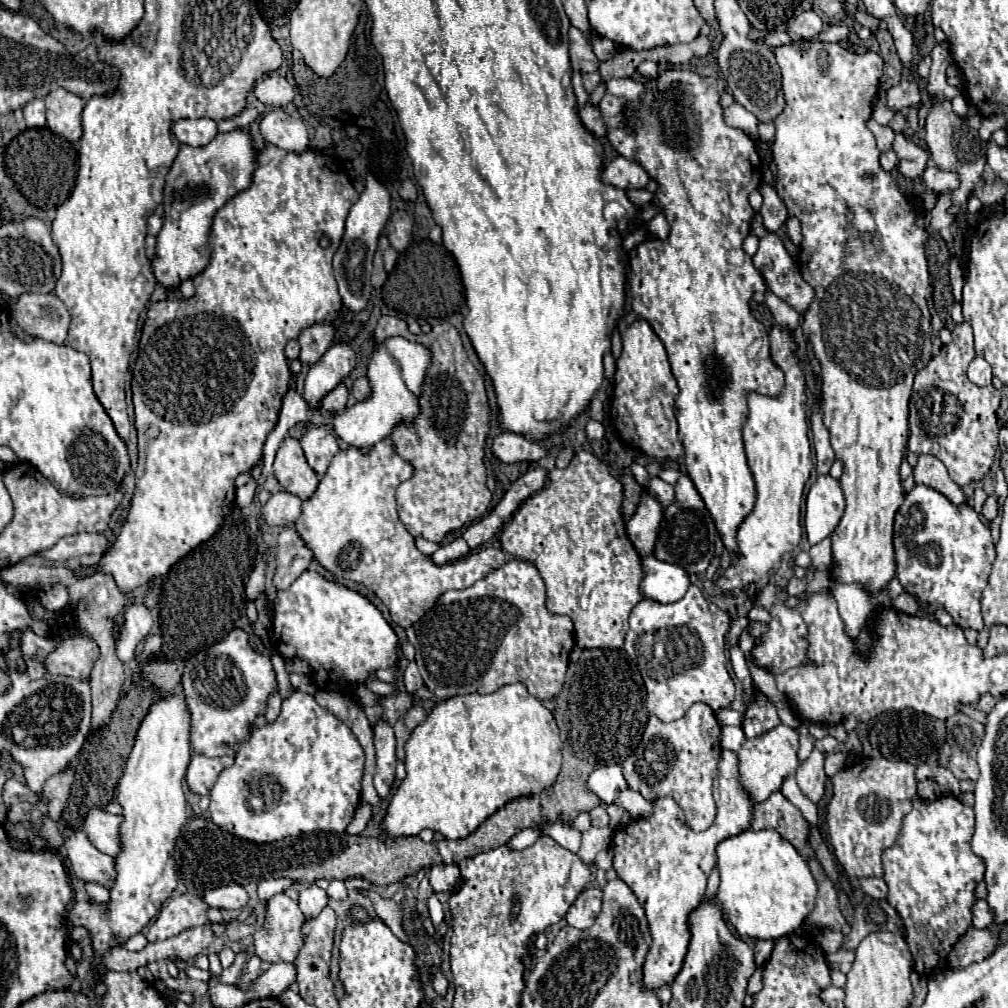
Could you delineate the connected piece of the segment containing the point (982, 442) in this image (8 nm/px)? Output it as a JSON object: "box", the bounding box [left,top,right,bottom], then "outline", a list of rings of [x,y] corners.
{"box":[909,322,1001,486],"outline":[[[967,322],[957,324],[953,342],[943,346],[939,356],[915,376],[909,402],[909,450],[939,458],[959,486],[979,482],[991,470],[997,452],[997,408],[1001,394],[997,388],[979,388],[969,382],[967,366],[973,358],[973,330]]]}

